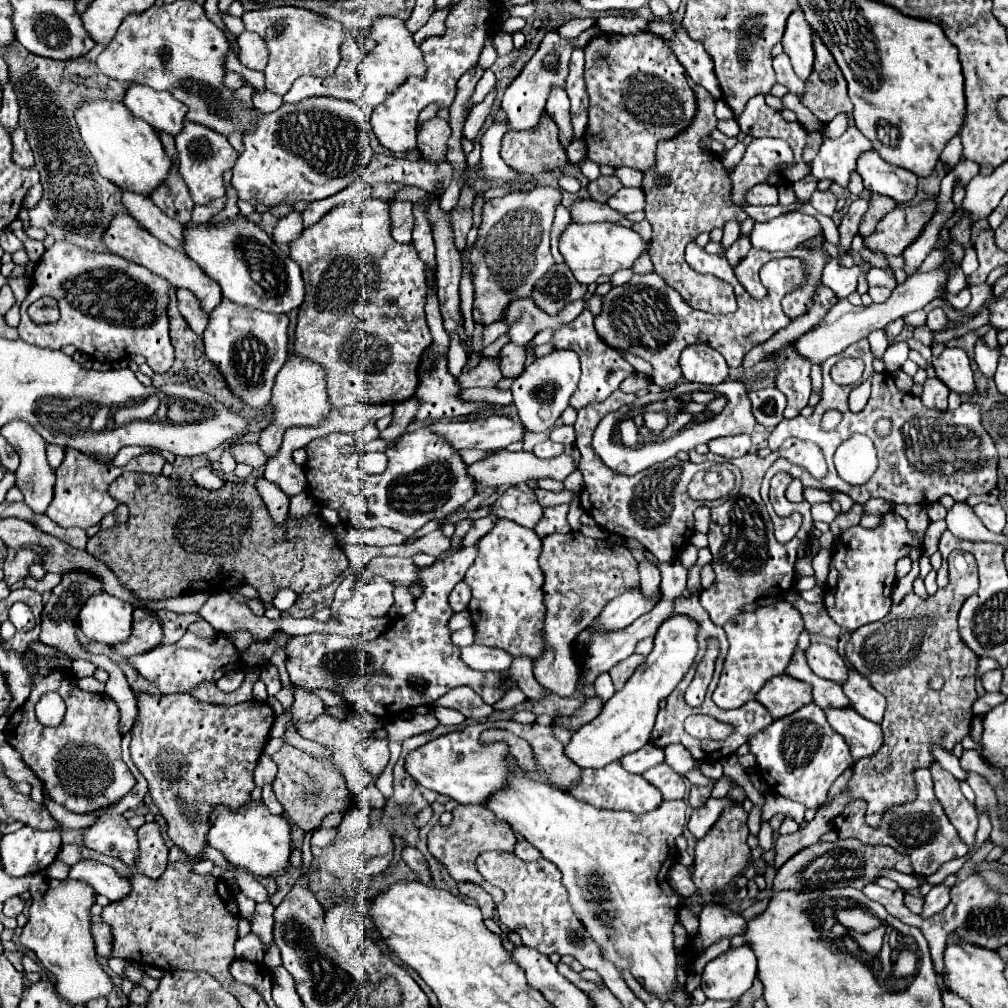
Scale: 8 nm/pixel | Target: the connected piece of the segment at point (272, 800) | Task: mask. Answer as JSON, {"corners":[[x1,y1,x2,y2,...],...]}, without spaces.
{"corners":[[267,784,267,786,263,786,263,804,273,812,273,814,283,814,283,808,281,808,281,804,277,802,277,798,275,798,275,792,273,792,273,788,271,788,271,784]]}

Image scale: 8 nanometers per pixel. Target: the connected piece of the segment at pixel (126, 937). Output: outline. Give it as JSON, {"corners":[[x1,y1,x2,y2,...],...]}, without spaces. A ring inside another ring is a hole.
{"corners":[[173,846,161,878,131,876,131,892,117,902,109,902,101,912,113,934,111,956,133,960,141,966,145,962,161,970,201,970,229,990,235,982,229,966,235,960,233,944,237,940,239,906,227,882,213,874,195,874,195,864,183,848]]}

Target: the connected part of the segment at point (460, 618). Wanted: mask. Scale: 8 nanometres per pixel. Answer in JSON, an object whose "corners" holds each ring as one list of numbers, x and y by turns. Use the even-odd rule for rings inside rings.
{"corners":[[463,610,463,612,457,612,457,614,453,614,451,616,451,620,449,620,449,630,451,632,457,632,457,630,461,630,461,628,467,628,467,626,471,626,473,621,469,618,469,612,467,610]]}

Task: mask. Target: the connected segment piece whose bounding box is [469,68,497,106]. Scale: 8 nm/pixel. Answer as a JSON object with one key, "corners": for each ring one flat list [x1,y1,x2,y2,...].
{"corners":[[487,68,487,70,485,70,485,74,483,74,483,78,479,80,479,84,477,84,477,88,475,88,473,96,471,96,471,104,469,104,469,106,473,106,473,104,481,102,481,100,485,98,485,94,495,86,495,82,497,82,495,72,493,72,491,68]]}

